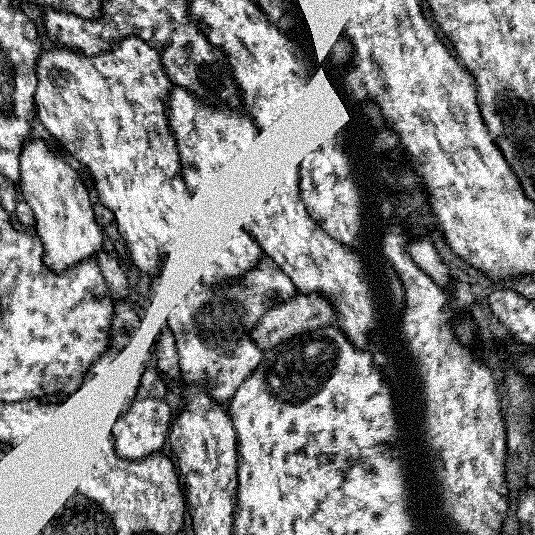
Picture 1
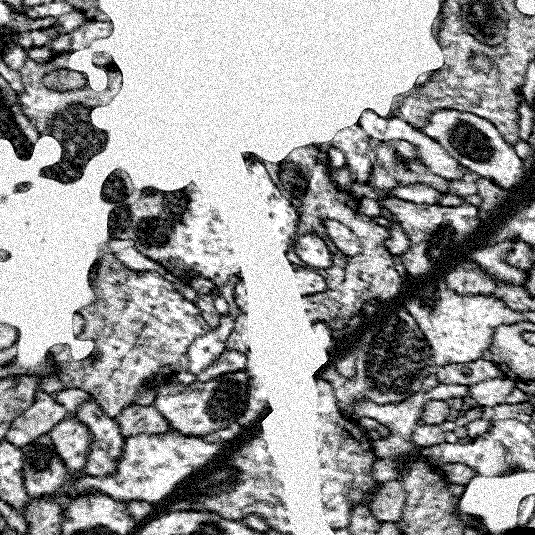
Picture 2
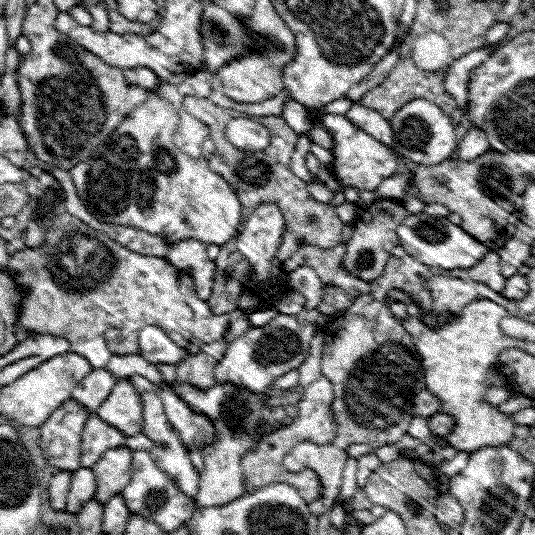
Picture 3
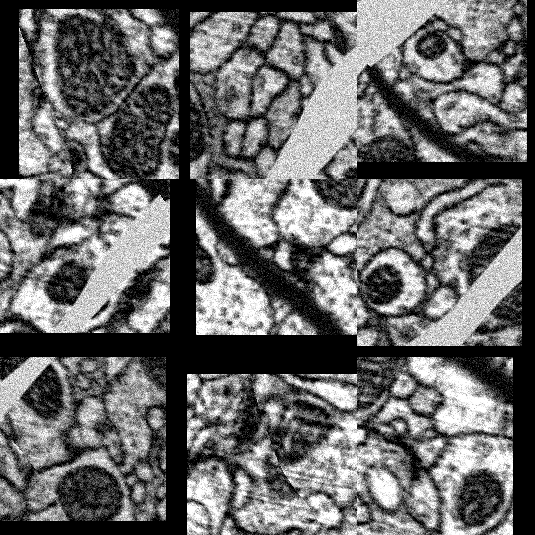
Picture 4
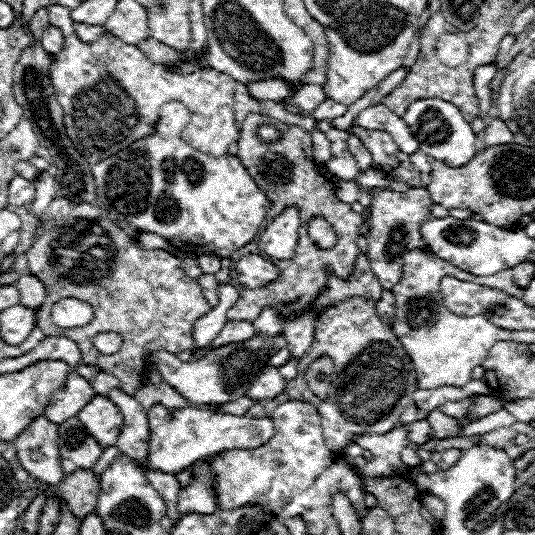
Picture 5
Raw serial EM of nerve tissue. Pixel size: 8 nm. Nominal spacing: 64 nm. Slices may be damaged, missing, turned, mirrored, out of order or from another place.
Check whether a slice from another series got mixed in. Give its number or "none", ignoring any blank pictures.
1

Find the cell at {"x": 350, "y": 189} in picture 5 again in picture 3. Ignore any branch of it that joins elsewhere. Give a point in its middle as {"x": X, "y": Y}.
{"x": 320, "y": 193}

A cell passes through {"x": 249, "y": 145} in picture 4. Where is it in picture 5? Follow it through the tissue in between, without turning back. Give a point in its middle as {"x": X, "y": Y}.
{"x": 51, "y": 512}

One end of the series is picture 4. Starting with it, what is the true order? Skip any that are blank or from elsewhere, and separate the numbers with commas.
4, 3, 5, 2

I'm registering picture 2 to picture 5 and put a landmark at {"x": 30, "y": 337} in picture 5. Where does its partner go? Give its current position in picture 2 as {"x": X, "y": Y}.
{"x": 8, "y": 349}

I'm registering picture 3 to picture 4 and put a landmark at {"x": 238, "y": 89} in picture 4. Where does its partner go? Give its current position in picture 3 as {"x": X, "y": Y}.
{"x": 69, "y": 435}

